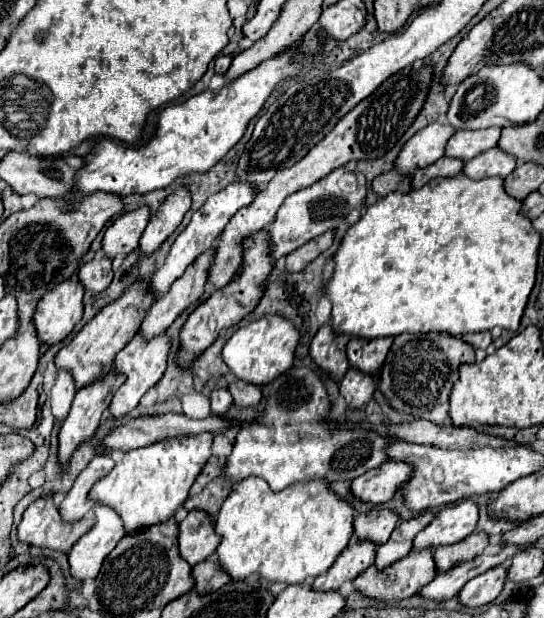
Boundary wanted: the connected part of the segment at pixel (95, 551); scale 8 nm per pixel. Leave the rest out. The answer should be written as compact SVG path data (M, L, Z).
M95 506L95 526L71 548L69 568L77 582L93 580L107 554L123 538L121 518L105 506Z

